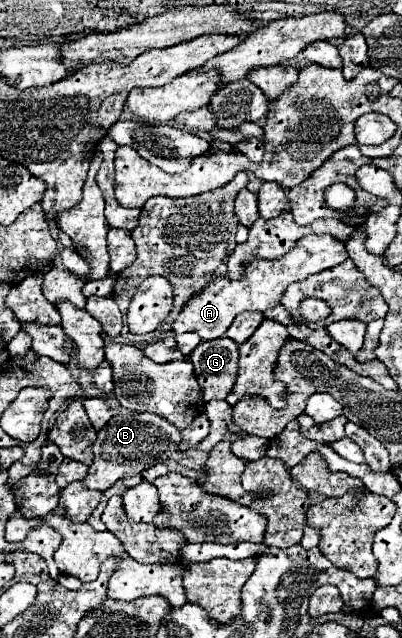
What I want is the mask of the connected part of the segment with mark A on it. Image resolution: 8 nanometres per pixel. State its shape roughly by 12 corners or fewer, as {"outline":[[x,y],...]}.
{"outline":[[309,234],[281,260],[253,260],[243,280],[213,280],[173,322],[221,338],[237,314],[271,310],[289,284],[349,254]]}

